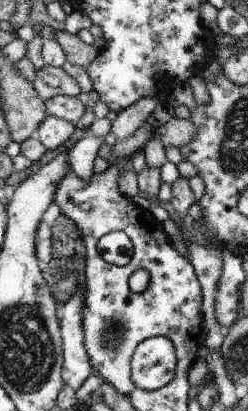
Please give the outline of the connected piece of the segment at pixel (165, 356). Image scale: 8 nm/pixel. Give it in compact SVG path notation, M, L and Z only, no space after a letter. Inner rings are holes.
M152 336L137 346L131 358L130 378L138 388L159 390L173 380L177 360L175 346L169 338Z

